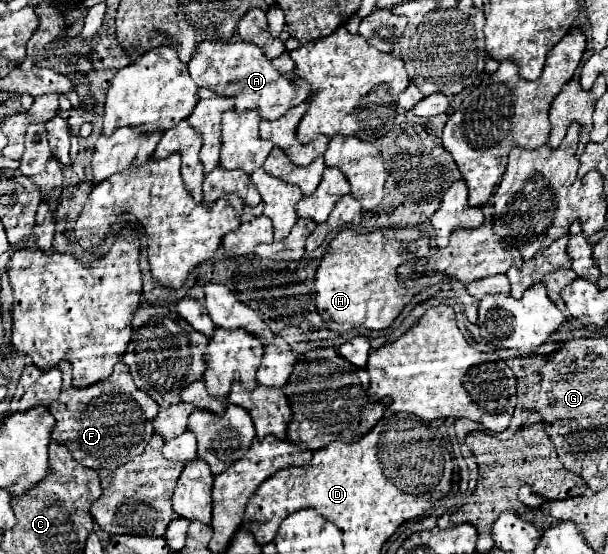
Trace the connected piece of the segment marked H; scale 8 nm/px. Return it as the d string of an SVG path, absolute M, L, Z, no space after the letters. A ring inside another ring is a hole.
M341 230L329 244L327 254L323 256L317 274L315 274L315 306L323 316L323 322L329 330L345 334L353 328L369 328L369 330L385 330L395 318L403 312L403 308L417 296L421 290L439 284L443 274L423 274L423 278L411 278L411 282L399 282L397 268L405 262L413 262L429 254L429 240L419 236L419 240L411 244L397 242L393 238L373 234L357 234L353 230ZM411 248L409 254L403 250Z

